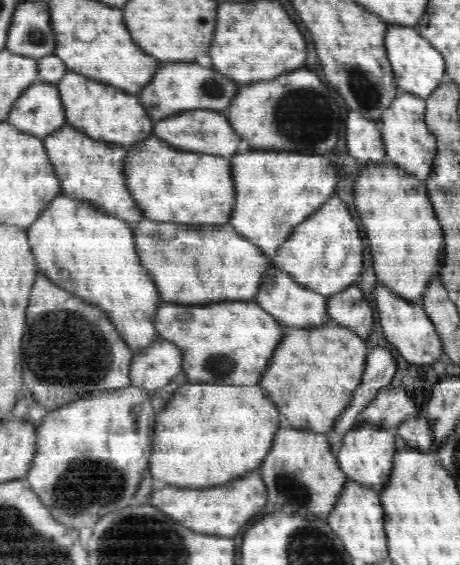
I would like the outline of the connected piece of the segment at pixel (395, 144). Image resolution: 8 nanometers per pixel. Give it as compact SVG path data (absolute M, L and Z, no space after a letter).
M399 92L394 101L386 110L384 116L380 119L380 129L382 133L382 140L385 142L386 162L391 165L396 165L403 169L406 173L413 175L418 180L425 181L433 173L434 165L436 164L437 154L437 136L434 136L429 127L425 123L426 100L424 98L415 96L411 93Z

